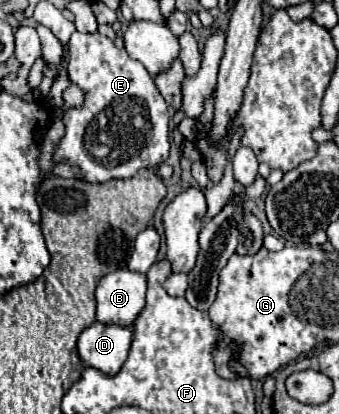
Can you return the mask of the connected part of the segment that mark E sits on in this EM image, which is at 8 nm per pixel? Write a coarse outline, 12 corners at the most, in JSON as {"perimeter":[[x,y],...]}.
{"perimeter":[[73,32],[55,162],[87,182],[169,156],[169,106],[113,40]]}

